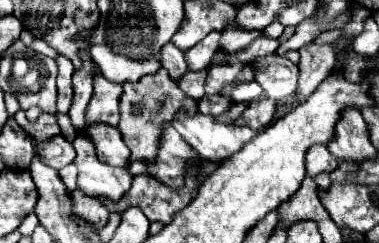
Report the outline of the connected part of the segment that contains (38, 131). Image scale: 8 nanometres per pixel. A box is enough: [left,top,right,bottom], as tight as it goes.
[16,110,60,142]

